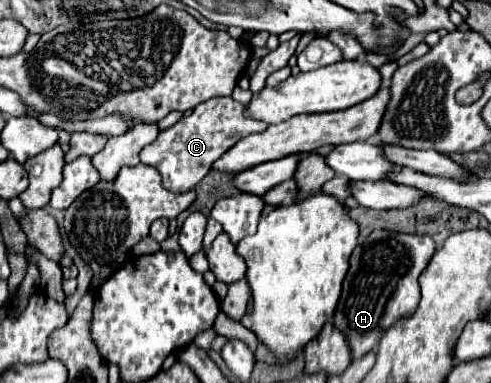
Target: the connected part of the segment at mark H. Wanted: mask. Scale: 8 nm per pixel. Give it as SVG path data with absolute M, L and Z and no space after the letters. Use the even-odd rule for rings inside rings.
M375 230L367 240L369 242L359 244L351 254L351 266L343 280L339 308L333 316L335 328L339 328L347 338L353 360L363 358L373 350L379 344L383 330L415 312L421 298L417 278L435 252L431 236Z

